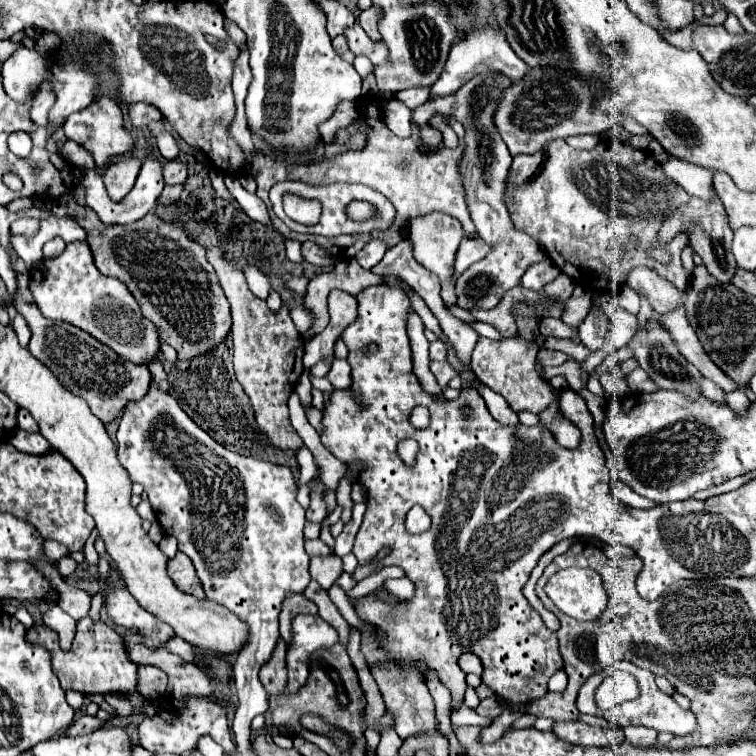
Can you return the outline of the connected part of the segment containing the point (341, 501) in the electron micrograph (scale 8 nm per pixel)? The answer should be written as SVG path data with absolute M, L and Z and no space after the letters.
M342 479L342 481L340 481L338 493L336 493L336 501L338 501L338 505L342 507L340 519L342 519L344 523L350 521L350 517L352 517L352 499L350 499L350 481L348 481L348 479Z

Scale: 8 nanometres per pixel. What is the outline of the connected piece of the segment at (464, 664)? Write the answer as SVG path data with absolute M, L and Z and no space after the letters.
M464 653L460 655L460 661L458 661L460 669L468 675L468 673L474 673L474 675L482 675L482 663L478 657L472 657L472 653Z

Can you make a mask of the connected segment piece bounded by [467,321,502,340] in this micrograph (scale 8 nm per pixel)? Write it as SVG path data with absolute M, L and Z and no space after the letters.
M474 322L474 323L467 323L470 325L476 332L480 335L484 335L485 337L491 340L500 340L501 335L500 333L491 325L483 323L483 322Z

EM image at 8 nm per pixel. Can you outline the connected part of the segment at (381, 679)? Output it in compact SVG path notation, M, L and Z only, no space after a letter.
M384 663L380 667L372 669L372 675L380 687L380 693L384 697L384 703L388 705L390 713L396 721L396 733L404 739L416 737L422 733L430 733L438 729L438 719L434 715L434 701L428 693L428 687L424 681L420 681L420 673L414 665L398 665L398 663Z

